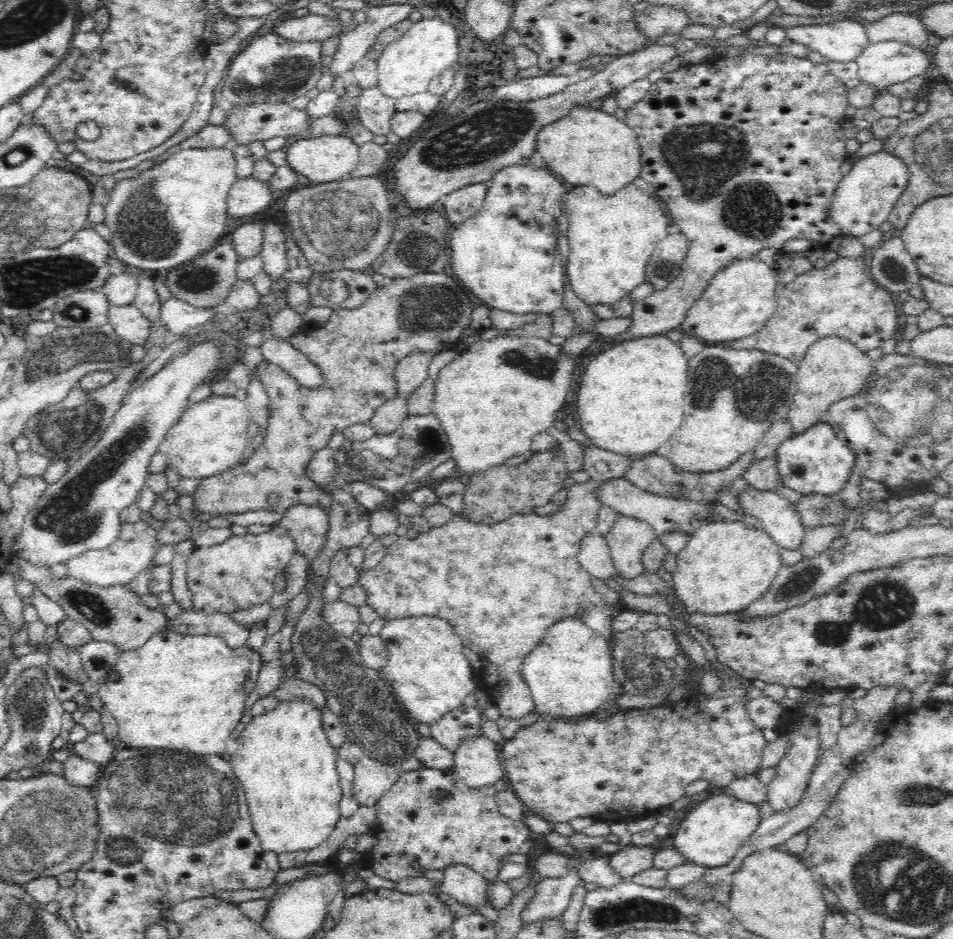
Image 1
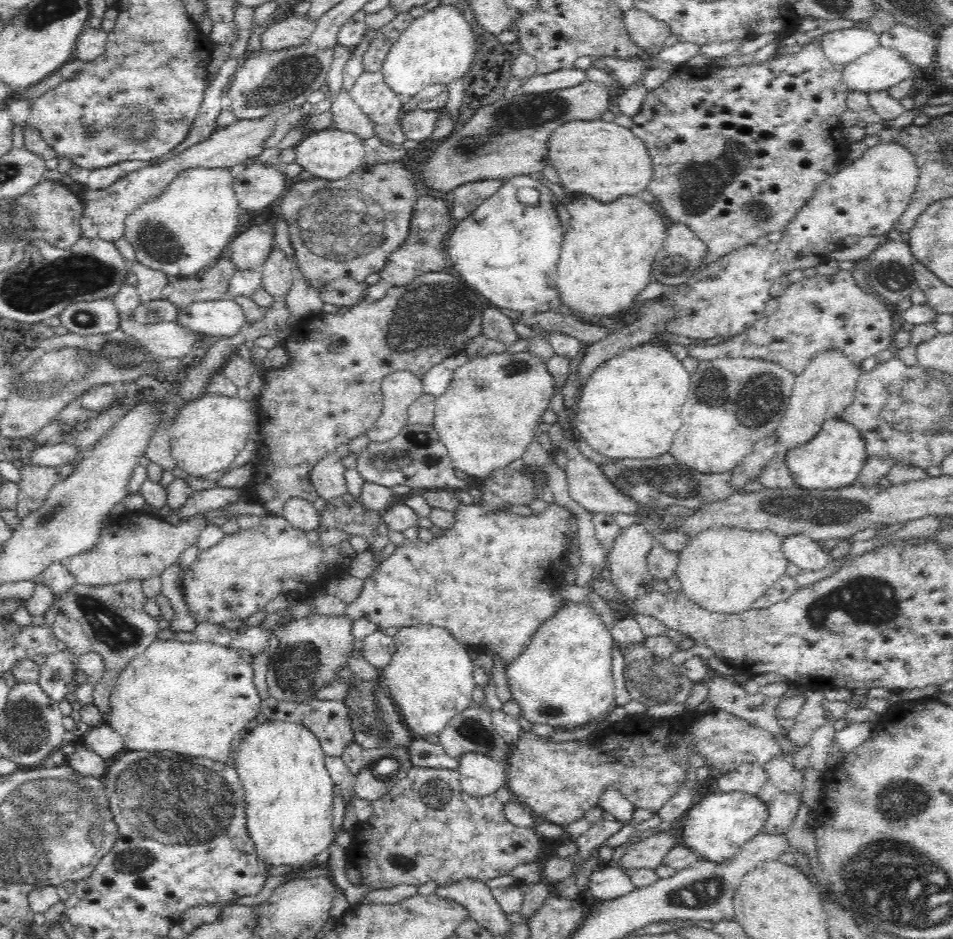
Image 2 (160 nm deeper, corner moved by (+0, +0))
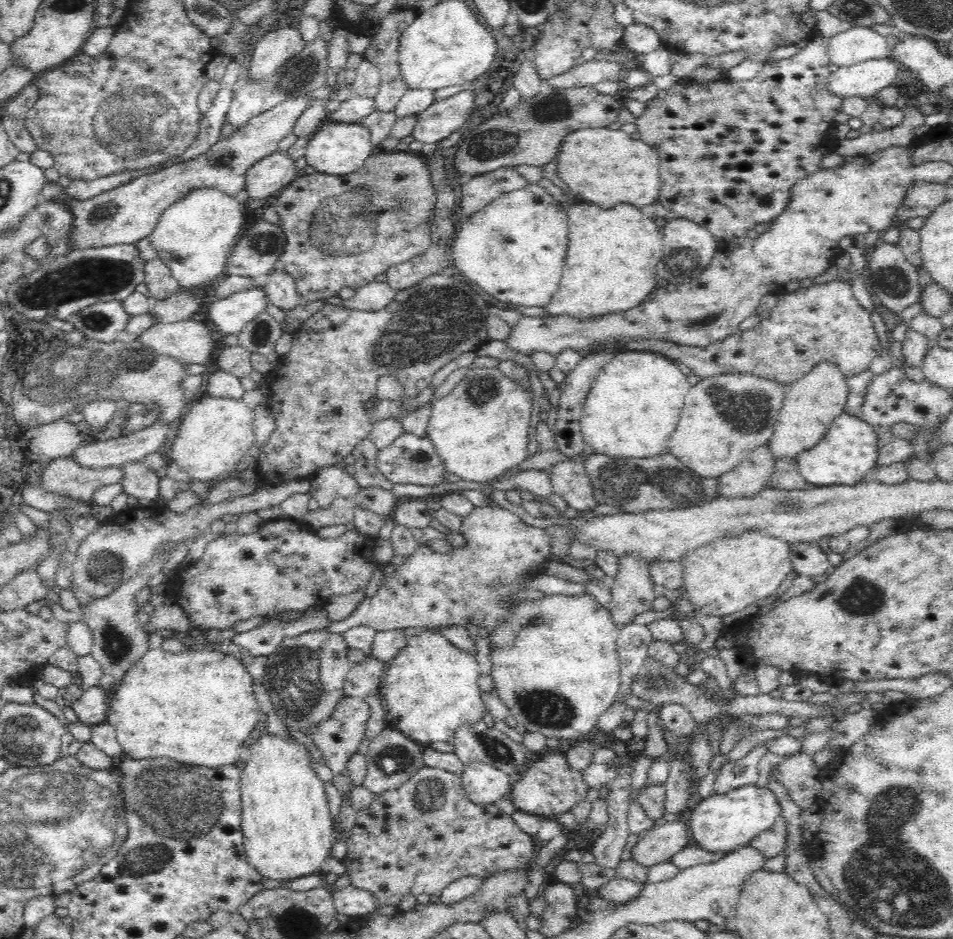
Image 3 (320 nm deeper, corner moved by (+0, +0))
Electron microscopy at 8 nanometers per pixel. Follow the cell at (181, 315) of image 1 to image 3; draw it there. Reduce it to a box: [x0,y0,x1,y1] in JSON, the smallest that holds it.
[208,286,267,334]

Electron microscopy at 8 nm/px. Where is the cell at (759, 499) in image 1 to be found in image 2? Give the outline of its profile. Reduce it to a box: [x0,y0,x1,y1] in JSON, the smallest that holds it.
[782,534,830,571]

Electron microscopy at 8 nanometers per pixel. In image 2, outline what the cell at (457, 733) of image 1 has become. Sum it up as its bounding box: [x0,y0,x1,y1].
[438,706,513,762]

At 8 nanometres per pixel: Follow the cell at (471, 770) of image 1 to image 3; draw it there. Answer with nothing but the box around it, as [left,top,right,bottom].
[461,761,513,804]

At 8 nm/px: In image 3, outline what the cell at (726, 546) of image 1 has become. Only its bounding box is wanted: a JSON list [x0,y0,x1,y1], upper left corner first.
[681,529,794,617]

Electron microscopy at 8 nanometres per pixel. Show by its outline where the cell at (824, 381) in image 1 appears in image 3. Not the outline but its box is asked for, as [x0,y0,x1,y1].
[769,362,849,459]

